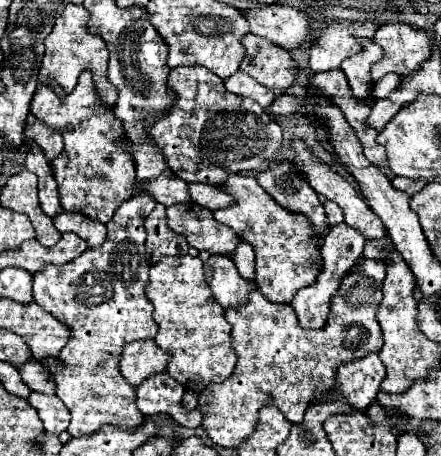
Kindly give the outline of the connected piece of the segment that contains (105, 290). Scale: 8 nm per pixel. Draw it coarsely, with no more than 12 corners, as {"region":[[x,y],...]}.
{"region":[[131,197],[101,247],[33,275],[71,331],[55,395],[71,437],[143,423],[125,343],[153,339],[143,221]]}

